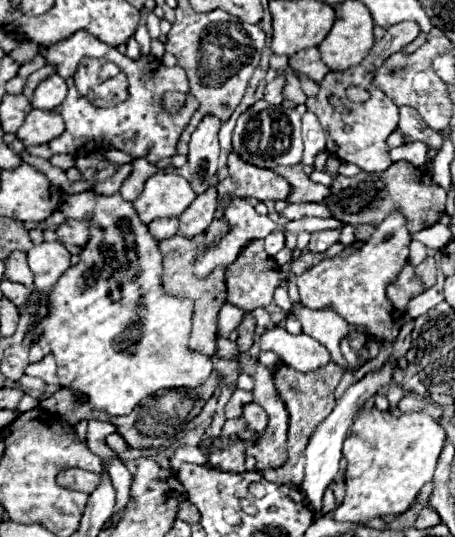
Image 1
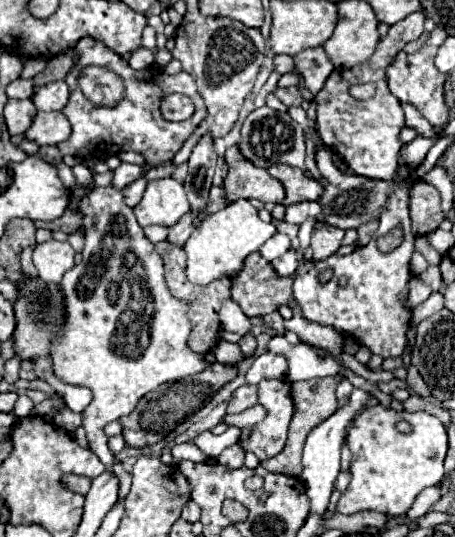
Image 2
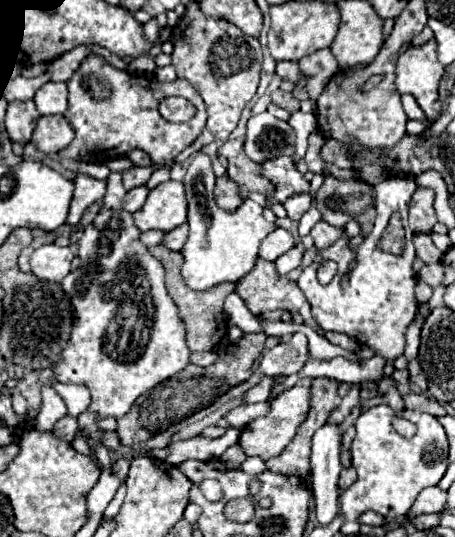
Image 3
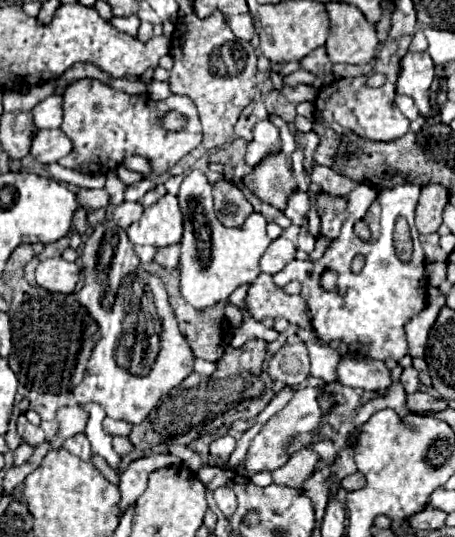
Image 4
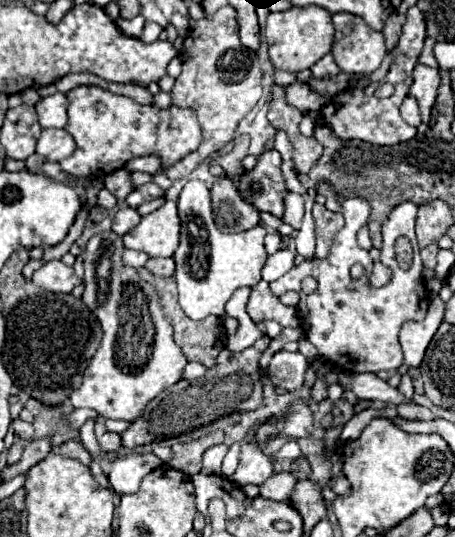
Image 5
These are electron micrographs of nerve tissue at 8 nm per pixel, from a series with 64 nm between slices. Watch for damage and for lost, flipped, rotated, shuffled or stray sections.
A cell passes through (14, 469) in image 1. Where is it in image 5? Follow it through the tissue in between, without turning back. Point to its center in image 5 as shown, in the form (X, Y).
(70, 516)

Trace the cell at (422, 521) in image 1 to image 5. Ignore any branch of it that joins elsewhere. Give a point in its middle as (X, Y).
(411, 532)

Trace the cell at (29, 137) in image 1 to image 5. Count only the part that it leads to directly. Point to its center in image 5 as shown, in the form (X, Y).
(55, 146)

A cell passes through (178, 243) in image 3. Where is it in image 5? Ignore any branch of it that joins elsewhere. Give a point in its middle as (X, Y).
(161, 268)

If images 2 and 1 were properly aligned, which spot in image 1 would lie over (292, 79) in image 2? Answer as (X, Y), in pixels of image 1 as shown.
(291, 79)

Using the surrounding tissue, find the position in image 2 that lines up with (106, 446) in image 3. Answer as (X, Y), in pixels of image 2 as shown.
(110, 444)

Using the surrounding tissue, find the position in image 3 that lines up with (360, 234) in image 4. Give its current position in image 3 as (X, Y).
(356, 230)

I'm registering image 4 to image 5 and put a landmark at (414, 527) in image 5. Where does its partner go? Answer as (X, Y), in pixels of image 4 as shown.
(424, 515)

